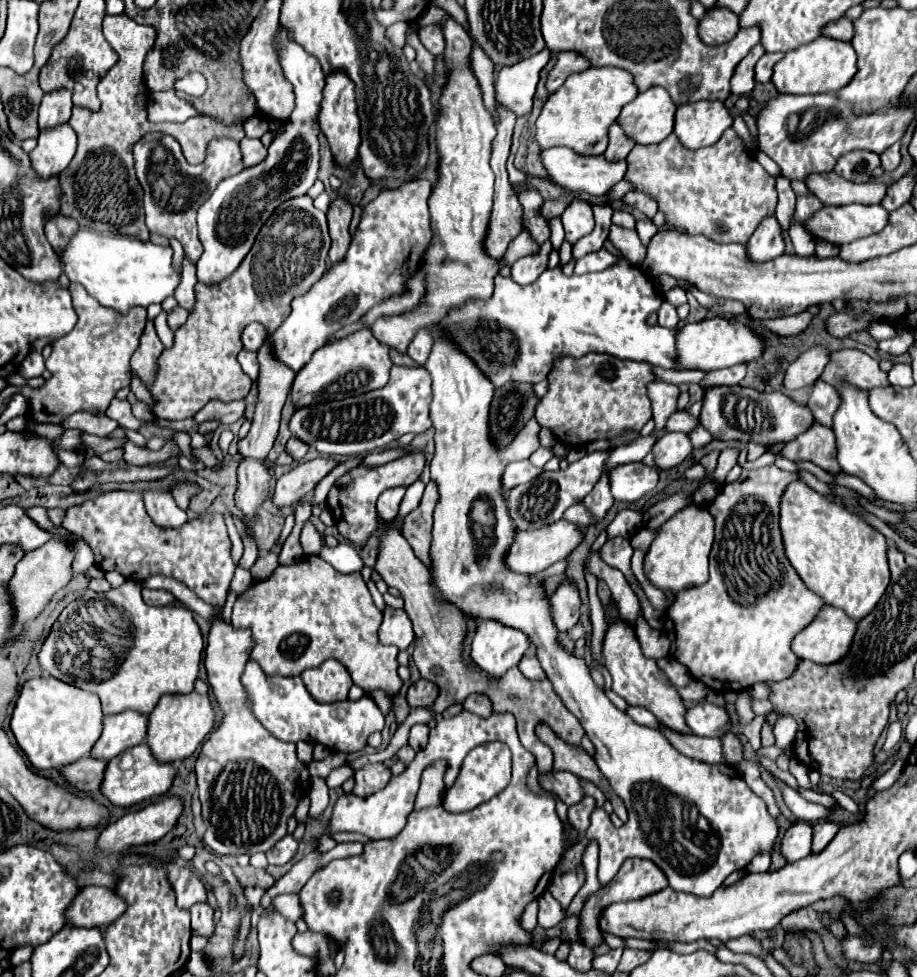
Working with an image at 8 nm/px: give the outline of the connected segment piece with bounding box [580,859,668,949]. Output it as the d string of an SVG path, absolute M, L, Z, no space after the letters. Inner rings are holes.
M626 859L620 867L620 871L616 873L616 877L600 887L596 893L592 893L586 901L584 901L584 909L580 913L582 917L582 925L580 925L580 933L582 933L582 939L584 939L584 945L590 949L596 949L596 946L604 943L601 932L598 927L598 915L600 915L600 909L608 907L610 903L616 903L616 901L634 901L634 899L642 899L642 897L648 897L652 893L658 893L662 891L664 887L668 887L668 879L664 877L664 873L660 873L660 869L648 861L648 859Z

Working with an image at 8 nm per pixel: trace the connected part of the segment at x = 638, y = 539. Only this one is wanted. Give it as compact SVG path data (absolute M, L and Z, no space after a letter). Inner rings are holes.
M640 527L632 537L630 537L630 543L634 549L640 549L640 551L648 551L650 543L654 541L656 537L656 529L646 529L646 527Z

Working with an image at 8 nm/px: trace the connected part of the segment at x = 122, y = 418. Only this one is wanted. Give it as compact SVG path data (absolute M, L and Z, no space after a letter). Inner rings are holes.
M114 399L112 403L110 403L110 407L106 409L106 415L110 417L110 419L114 419L120 427L124 427L124 429L139 429L144 426L154 426L155 419L150 422L142 422L138 421L134 415L132 415L132 411L130 411L130 403L128 401L120 401L120 399Z

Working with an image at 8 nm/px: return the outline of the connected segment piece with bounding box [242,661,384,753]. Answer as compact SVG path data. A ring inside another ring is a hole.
M248 661L242 681L248 689L248 697L258 721L282 741L322 743L330 751L356 753L366 747L366 741L374 731L382 731L384 727L384 715L368 695L358 701L346 699L340 703L316 703L302 677L270 677L262 673L256 661Z

